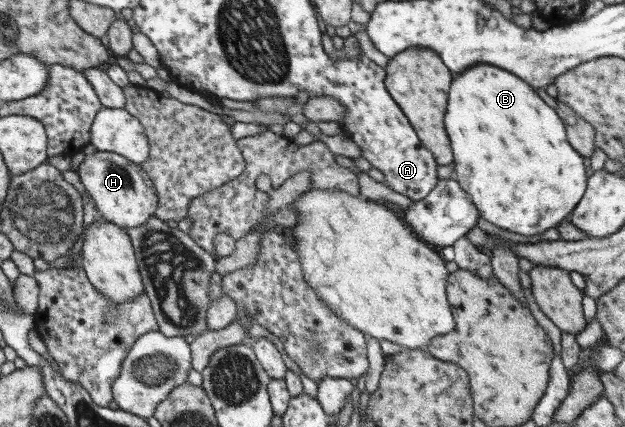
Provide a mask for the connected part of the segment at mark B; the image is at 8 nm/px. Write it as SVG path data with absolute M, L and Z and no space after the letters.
M475 65L468 67L462 71L463 75L459 74L450 85L450 92L448 95L448 104L446 107L444 126L450 139L450 146L454 157L455 163L454 178L458 181L459 185L469 194L471 201L478 207L479 213L483 219L487 219L501 229L519 233L519 235L537 235L541 234L551 227L559 225L561 222L566 221L567 215L575 206L581 201L583 194L586 190L588 182L587 167L585 167L585 159L579 155L575 148L567 141L566 127L563 120L558 116L556 109L543 101L543 99L535 92L526 81L519 79L516 75L493 65Z

